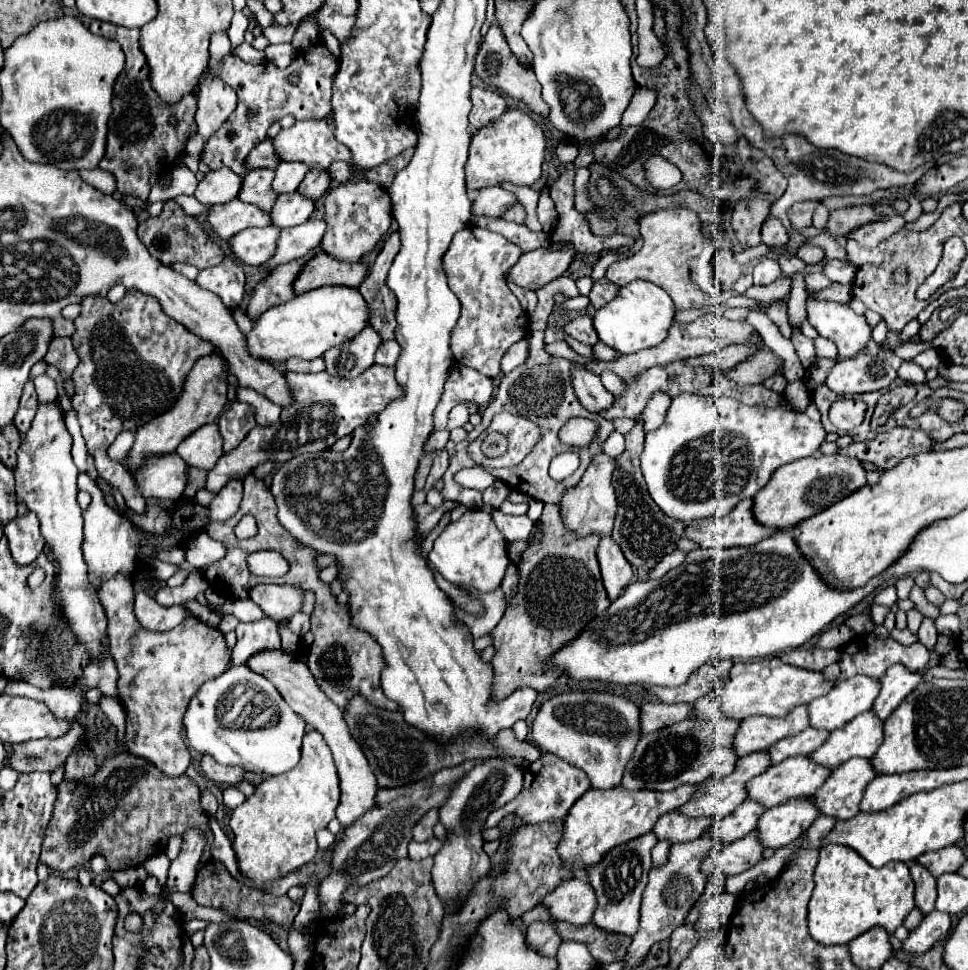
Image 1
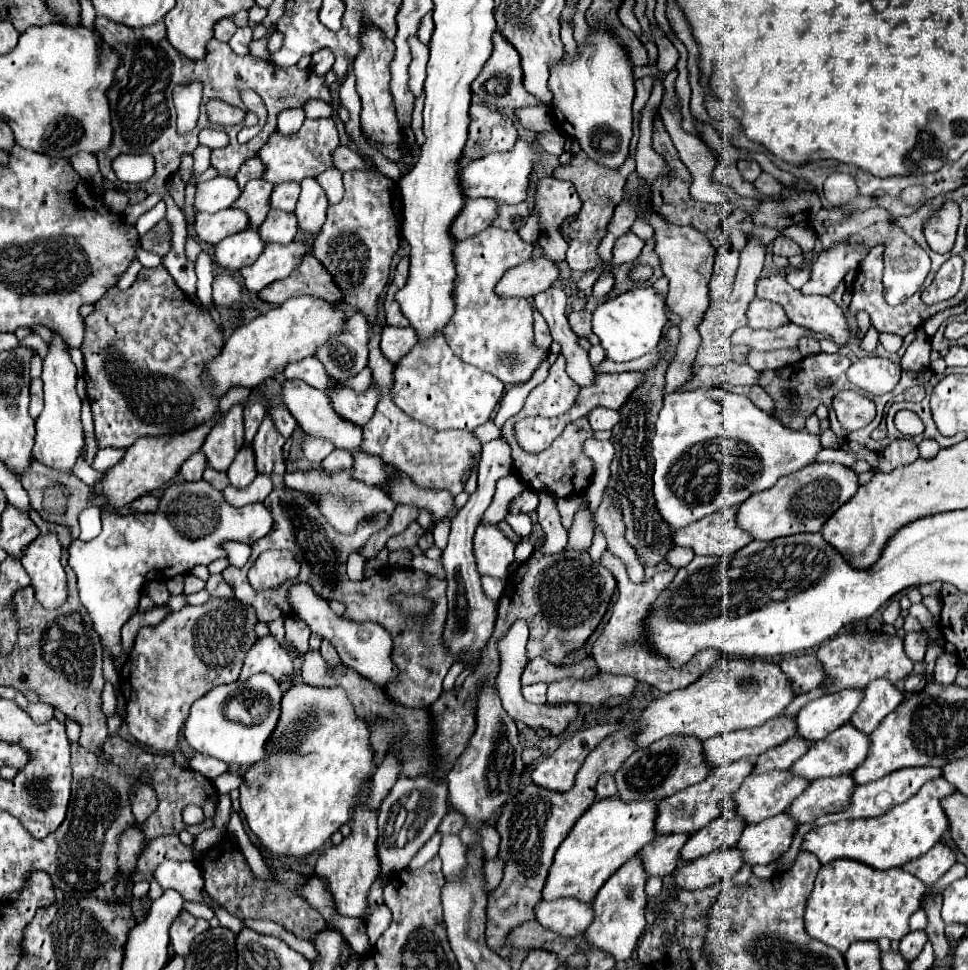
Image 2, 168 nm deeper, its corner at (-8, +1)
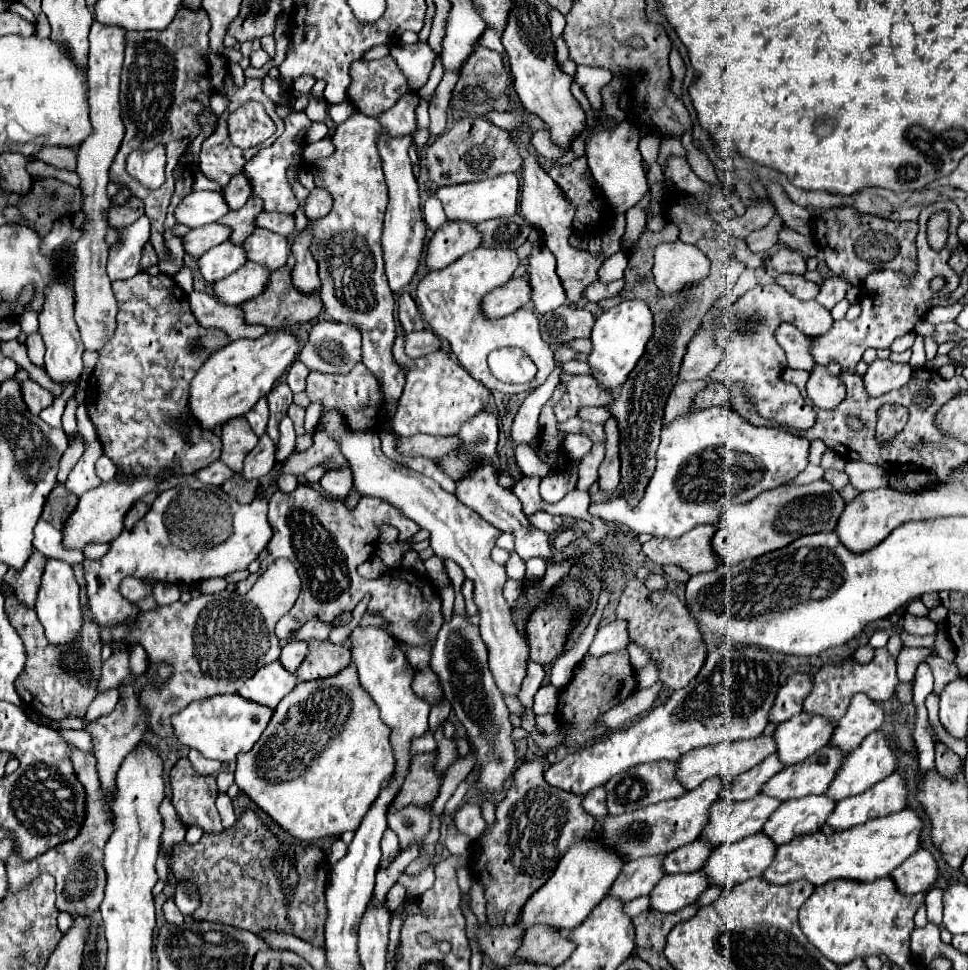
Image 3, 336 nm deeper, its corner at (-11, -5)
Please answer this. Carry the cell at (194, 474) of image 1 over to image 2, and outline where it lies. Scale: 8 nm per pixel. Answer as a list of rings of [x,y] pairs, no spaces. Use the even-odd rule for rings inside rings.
[[[208,467],[208,469],[204,471],[204,481],[208,481],[210,485],[214,485],[214,487],[220,489],[220,491],[224,491],[224,489],[230,485],[228,475],[226,475],[224,471],[216,471],[216,469],[212,469],[212,467]]]

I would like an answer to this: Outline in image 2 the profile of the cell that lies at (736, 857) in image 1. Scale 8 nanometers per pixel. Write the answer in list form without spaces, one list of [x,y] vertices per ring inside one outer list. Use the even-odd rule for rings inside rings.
[[[716,849],[714,853],[700,857],[682,865],[674,875],[674,885],[678,889],[696,891],[718,883],[724,875],[732,877],[742,867],[742,855],[738,849]]]

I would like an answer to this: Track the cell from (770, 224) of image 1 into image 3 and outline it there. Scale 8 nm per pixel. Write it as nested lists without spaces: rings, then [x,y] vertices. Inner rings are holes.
[[[779,249],[769,261],[767,261],[767,273],[771,277],[777,277],[779,273],[805,273],[805,257],[799,251],[793,249]]]

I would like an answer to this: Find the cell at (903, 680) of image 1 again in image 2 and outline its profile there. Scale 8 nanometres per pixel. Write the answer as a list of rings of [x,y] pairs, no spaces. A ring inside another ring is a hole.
[[[876,679],[874,683],[868,683],[862,691],[862,703],[850,717],[850,723],[858,731],[870,735],[878,727],[878,723],[900,705],[902,699],[904,693],[890,685],[890,681]]]

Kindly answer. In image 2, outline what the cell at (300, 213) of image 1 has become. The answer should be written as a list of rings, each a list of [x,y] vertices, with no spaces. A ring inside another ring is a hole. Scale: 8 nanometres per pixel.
[[[274,209],[268,213],[266,221],[258,227],[258,233],[264,243],[288,245],[298,233],[298,221],[294,219],[294,213],[284,213]]]

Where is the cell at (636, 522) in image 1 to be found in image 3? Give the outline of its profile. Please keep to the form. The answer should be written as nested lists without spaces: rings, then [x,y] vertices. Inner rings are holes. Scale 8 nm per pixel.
[[[667,223],[659,233],[651,233],[651,231],[645,229],[637,247],[627,253],[629,265],[625,269],[623,291],[619,295],[615,295],[613,299],[599,301],[599,307],[603,311],[607,311],[624,299],[643,299],[643,301],[649,301],[649,307],[653,309],[655,319],[657,319],[657,329],[655,329],[653,341],[649,343],[645,357],[641,357],[641,361],[637,363],[637,369],[633,369],[633,373],[629,373],[627,381],[619,387],[617,401],[613,401],[613,407],[609,407],[611,415],[617,421],[619,433],[621,433],[621,443],[619,443],[621,487],[631,489],[631,493],[625,493],[625,499],[633,509],[639,505],[639,501],[645,493],[645,487],[651,481],[651,475],[655,471],[655,451],[657,451],[657,445],[659,445],[663,411],[665,411],[667,397],[669,397],[671,389],[675,387],[675,383],[679,379],[679,367],[681,367],[687,343],[697,333],[703,315],[723,295],[727,285],[731,287],[733,279],[739,277],[741,271],[745,269],[745,265],[735,261],[735,257],[729,251],[719,249],[719,245],[713,239],[705,239],[703,245],[701,245],[701,251],[705,251],[705,255],[711,257],[711,275],[705,281],[701,281],[701,285],[695,285],[695,287],[685,289],[681,293],[675,293],[671,297],[669,295],[661,297],[659,289],[655,285],[653,273],[651,273],[651,269],[653,269],[653,249],[663,241],[677,241],[677,237],[679,237],[679,229],[673,223]],[[639,275],[647,277],[647,281],[643,285],[637,283]]]

